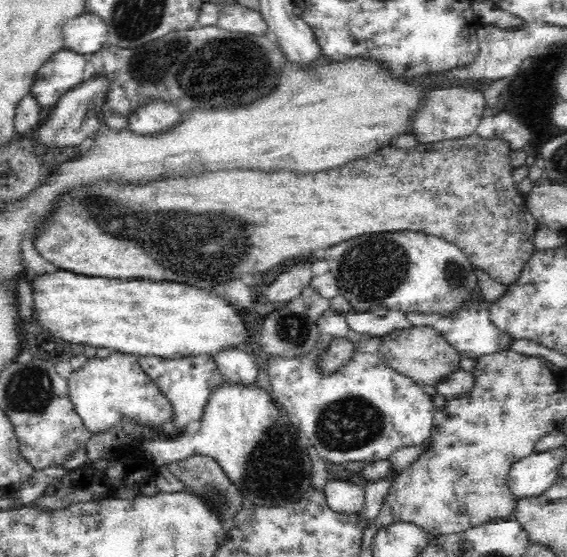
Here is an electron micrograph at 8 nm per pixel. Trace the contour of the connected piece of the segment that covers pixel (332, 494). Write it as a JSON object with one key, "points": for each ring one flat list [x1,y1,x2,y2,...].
{"points":[[328,479,325,492,329,504,337,511,363,510,365,506,365,484,351,479]]}

